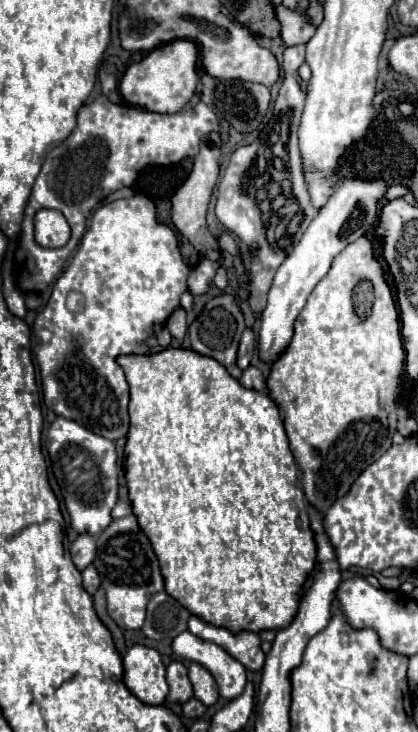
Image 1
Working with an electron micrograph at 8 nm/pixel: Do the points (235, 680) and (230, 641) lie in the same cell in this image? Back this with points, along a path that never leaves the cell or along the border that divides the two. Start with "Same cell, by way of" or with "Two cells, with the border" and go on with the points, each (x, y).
Two cells, with the border (187, 629), (192, 634), (198, 636), (198, 638), (202, 638), (202, 640), (215, 642), (247, 669)

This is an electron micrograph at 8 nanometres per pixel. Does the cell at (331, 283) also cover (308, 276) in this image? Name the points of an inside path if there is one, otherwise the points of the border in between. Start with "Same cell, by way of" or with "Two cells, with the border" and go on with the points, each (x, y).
Two cells, with the border (294, 329), (295, 319), (306, 305), (307, 299), (316, 287), (316, 284), (330, 271), (334, 258), (348, 244), (361, 238)

